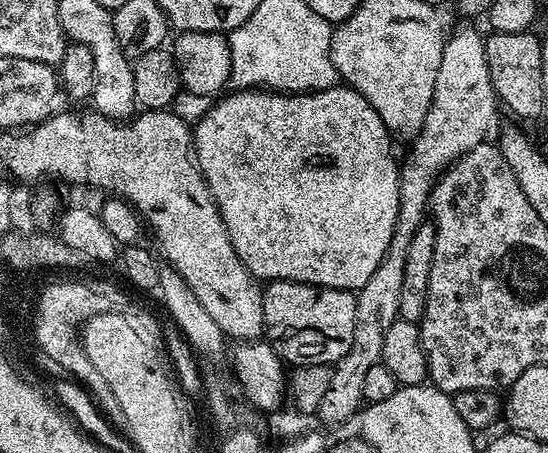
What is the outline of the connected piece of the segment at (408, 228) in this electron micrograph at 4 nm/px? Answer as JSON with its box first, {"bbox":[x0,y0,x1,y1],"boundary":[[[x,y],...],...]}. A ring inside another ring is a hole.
{"bbox":[316,26,497,428],"boundary":[[[461,26],[454,34],[450,33],[446,37],[443,60],[439,60],[439,76],[435,76],[435,96],[431,100],[431,108],[423,120],[423,128],[412,139],[410,146],[413,147],[409,155],[403,158],[399,166],[399,216],[395,220],[395,232],[389,250],[375,276],[371,276],[371,280],[367,280],[367,284],[356,291],[355,340],[351,340],[347,356],[340,358],[332,367],[329,387],[323,400],[319,400],[316,417],[322,418],[326,427],[332,428],[338,422],[345,422],[365,402],[363,375],[381,360],[383,336],[387,336],[387,328],[391,328],[391,324],[398,319],[399,292],[403,288],[403,264],[407,260],[407,248],[411,248],[411,236],[415,236],[415,232],[426,221],[433,185],[457,159],[490,137],[489,125],[496,120],[497,110],[497,94],[487,72],[485,38],[473,26]]]}

